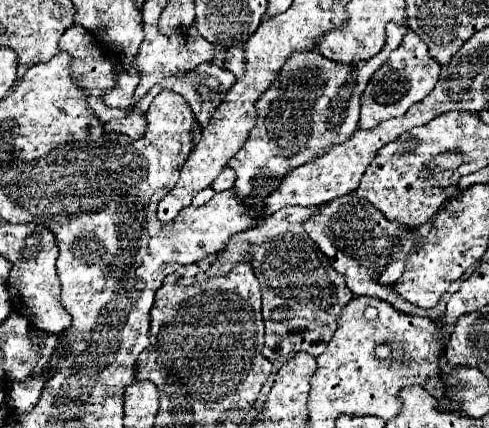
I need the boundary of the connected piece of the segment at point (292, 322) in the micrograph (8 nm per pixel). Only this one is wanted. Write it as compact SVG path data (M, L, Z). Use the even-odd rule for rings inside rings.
M283 207L275 215L263 219L257 227L235 235L229 247L221 251L221 259L209 269L209 277L227 275L243 257L251 263L253 273L263 289L263 323L267 359L293 357L297 351L307 351L319 357L335 331L335 321L341 309L353 299L345 279L337 275L329 259L305 235L303 221L317 211L317 207Z

